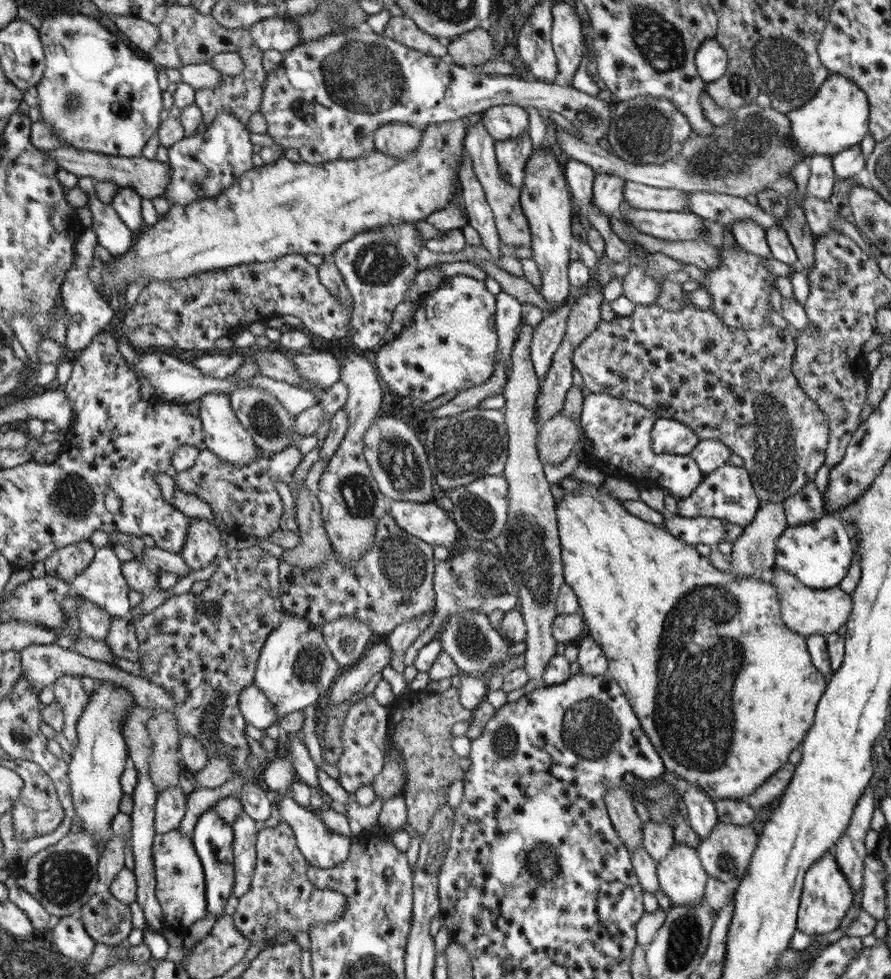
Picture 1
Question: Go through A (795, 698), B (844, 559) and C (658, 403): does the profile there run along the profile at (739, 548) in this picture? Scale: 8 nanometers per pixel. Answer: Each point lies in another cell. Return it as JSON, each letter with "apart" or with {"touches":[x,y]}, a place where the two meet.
{"A":{"touches":[746,576]},"B":{"touches":[775,545]},"C":{"touches":[772,501]}}

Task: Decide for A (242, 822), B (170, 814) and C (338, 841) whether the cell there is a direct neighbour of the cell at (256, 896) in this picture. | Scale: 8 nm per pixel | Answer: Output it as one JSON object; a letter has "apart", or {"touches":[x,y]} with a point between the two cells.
{"A":{"touches":[254,865]},"B":"apart","C":{"touches":[295,837]}}

